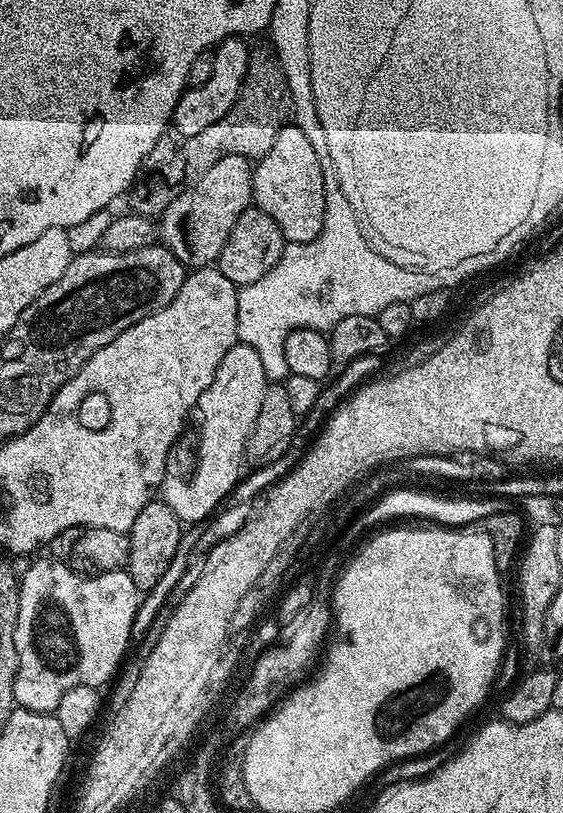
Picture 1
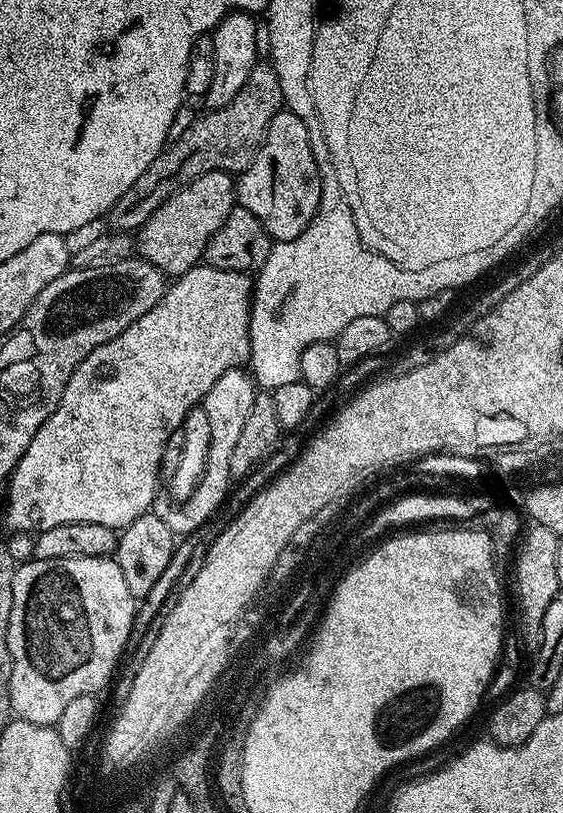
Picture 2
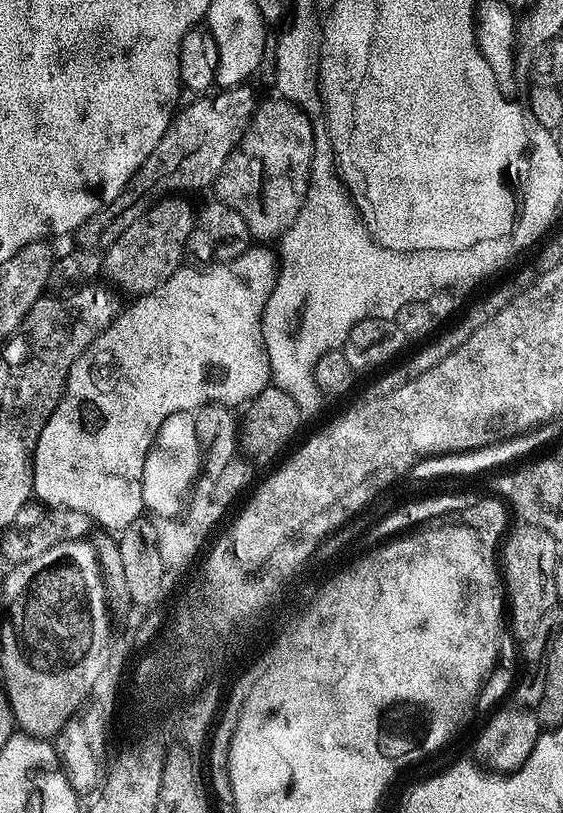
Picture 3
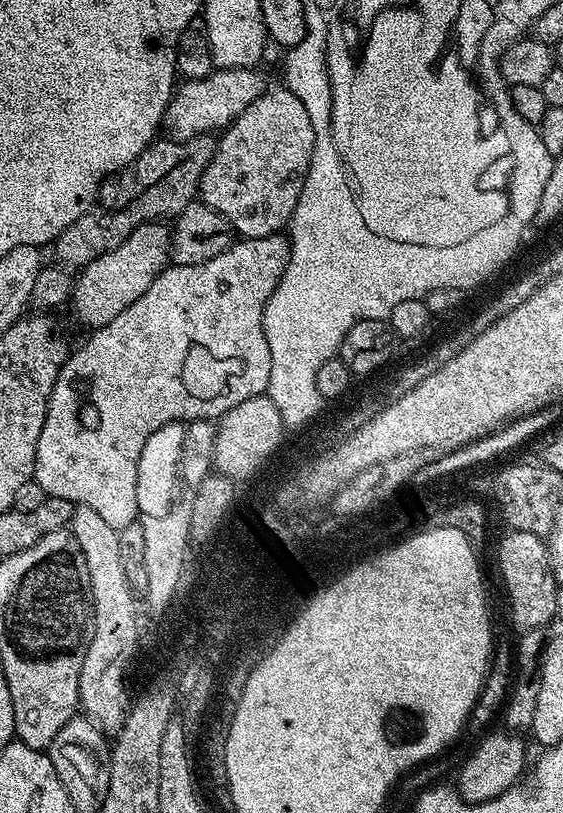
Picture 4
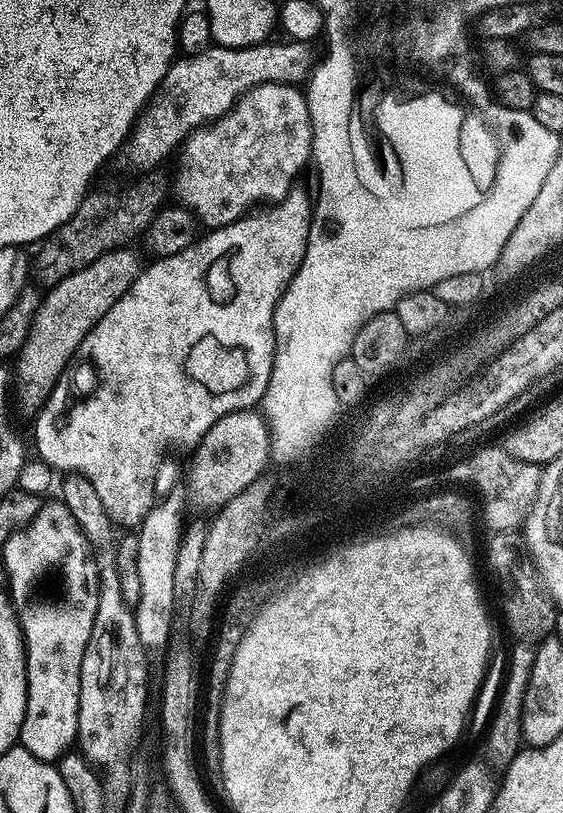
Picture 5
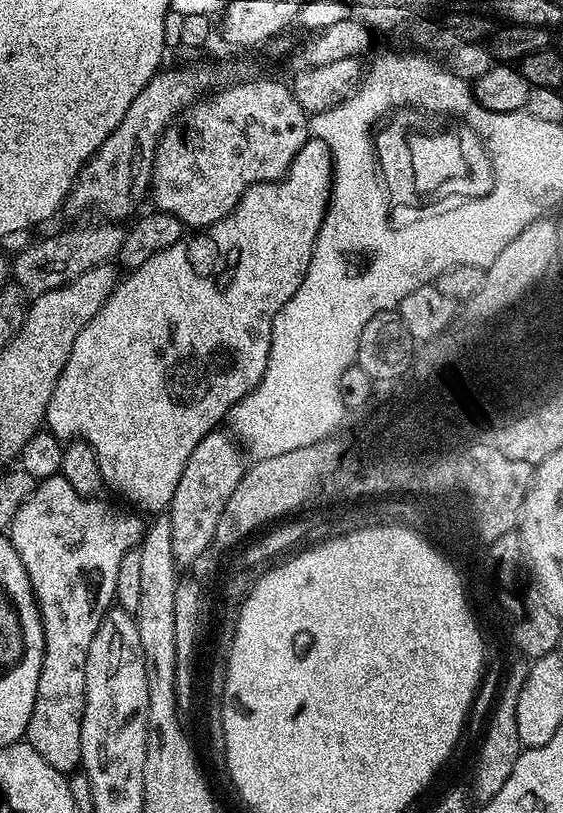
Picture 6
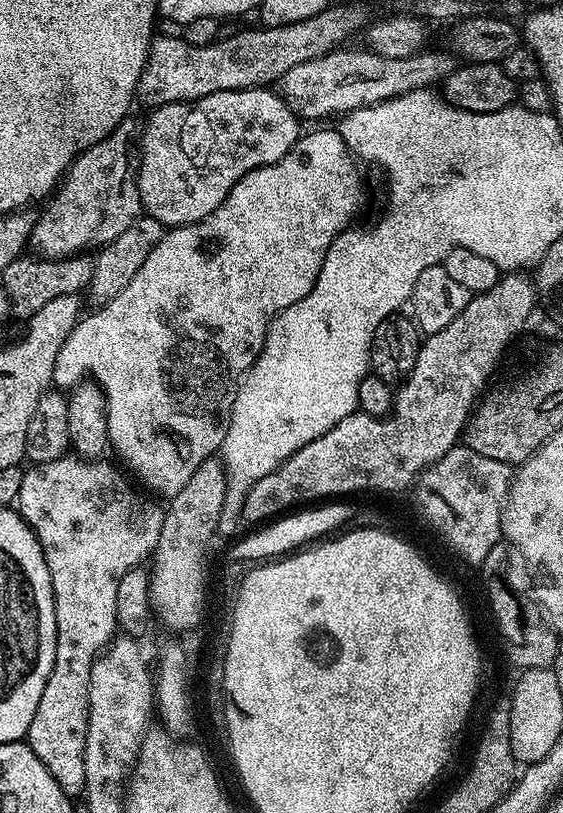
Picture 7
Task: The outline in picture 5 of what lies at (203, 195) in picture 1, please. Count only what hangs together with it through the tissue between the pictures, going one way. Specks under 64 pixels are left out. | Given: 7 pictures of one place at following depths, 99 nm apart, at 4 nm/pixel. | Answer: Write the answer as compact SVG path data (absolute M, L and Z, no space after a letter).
M128 246L110 250L102 254L102 258L94 258L90 266L82 266L82 270L62 278L43 293L30 334L14 358L14 376L20 379L20 396L26 407L35 409L48 399L82 338L90 334L102 314L106 314L118 298L132 289L132 283L138 278L142 267L139 254L132 250Z

